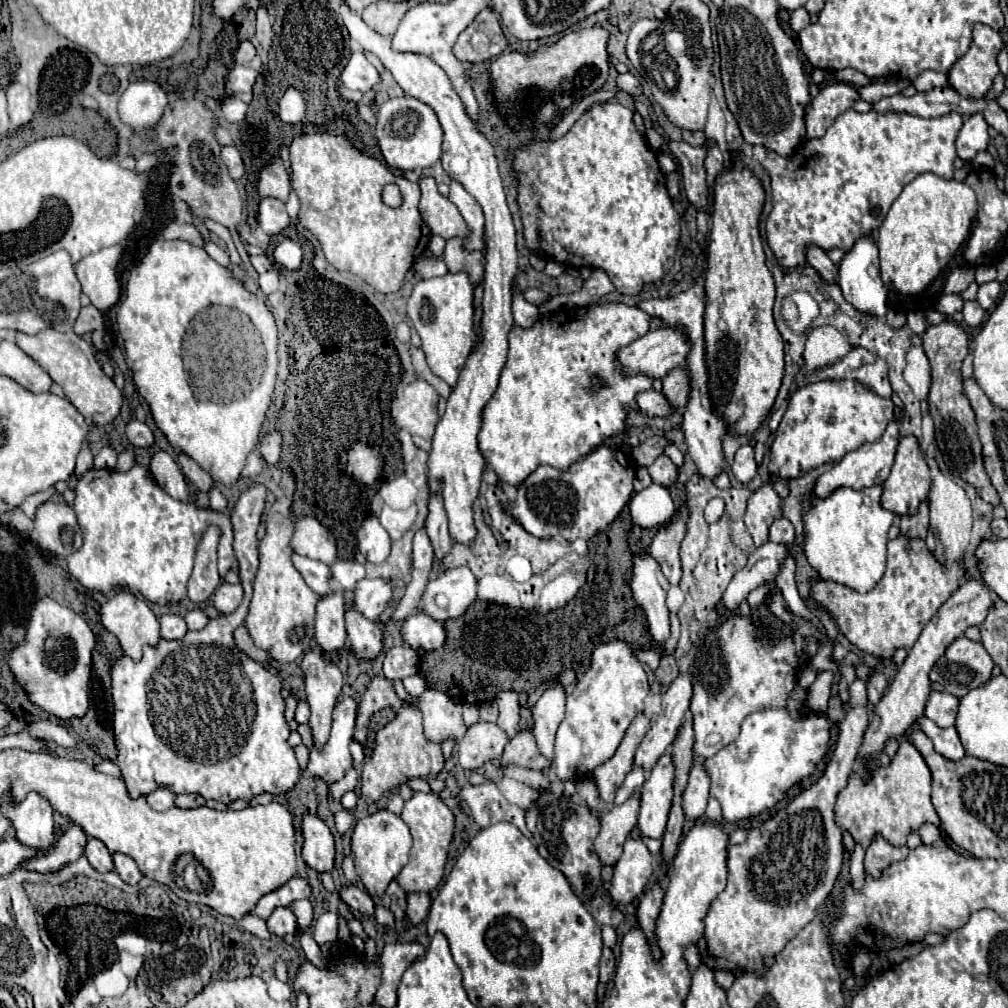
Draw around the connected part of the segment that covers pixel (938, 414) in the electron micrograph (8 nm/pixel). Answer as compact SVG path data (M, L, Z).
M944 321L940 325L930 325L926 329L926 333L922 335L922 347L932 367L932 387L928 395L928 409L936 427L936 445L956 477L974 485L974 489L986 503L998 505L1000 503L998 493L992 487L982 465L982 445L976 433L976 417L972 415L972 407L968 407L968 399L962 389L960 367L964 357L968 355L968 335L960 325L952 321Z

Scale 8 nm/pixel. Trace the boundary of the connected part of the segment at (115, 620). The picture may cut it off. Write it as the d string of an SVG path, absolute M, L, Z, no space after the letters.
M118 591L106 603L100 605L100 623L118 637L124 653L132 659L142 657L144 645L152 645L160 641L160 623L156 615L150 611L148 603L142 597L136 597L134 593L128 593L128 591Z

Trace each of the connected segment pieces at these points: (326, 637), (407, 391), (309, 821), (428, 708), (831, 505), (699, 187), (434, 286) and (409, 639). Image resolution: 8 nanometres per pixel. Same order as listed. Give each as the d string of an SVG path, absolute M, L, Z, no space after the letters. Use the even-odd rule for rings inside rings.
M342 591L318 599L316 617L314 617L314 639L324 651L336 651L346 643Z
M416 379L396 391L390 399L390 417L398 429L432 439L438 423L438 393L424 379Z
M316 815L302 817L302 859L318 873L334 869L334 837Z
M428 689L414 703L424 717L424 737L432 743L444 743L448 739L460 741L466 725L462 721L462 705L454 703L450 695Z
M842 487L826 499L818 499L814 493L810 495L804 517L804 555L822 579L852 587L858 593L874 589L882 579L886 569L888 529L894 521L894 513L880 507L880 495L882 487L868 487L864 491Z
M668 141L668 149L682 169L682 183L690 203L698 209L708 207L708 187L704 179L704 147L692 147L684 141Z
M448 273L444 277L432 277L418 281L408 299L408 315L422 339L422 349L430 371L444 379L448 385L456 385L458 373L466 363L466 357L472 353L472 347L478 339L478 331L472 325L472 285L464 273Z
M420 611L408 615L400 627L400 639L416 651L440 649L446 641L446 631L440 621L420 615Z

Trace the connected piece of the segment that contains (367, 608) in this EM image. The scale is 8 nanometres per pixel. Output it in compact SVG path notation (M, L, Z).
M360 579L354 589L352 607L366 619L376 621L392 599L392 585L386 579Z

